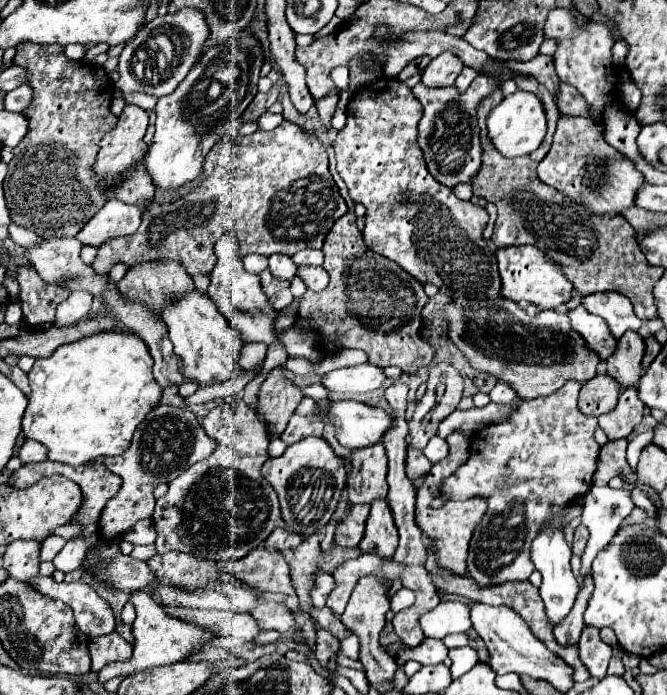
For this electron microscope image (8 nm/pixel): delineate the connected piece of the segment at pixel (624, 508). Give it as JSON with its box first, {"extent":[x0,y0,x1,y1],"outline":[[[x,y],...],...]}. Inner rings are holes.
{"extent":[582,487,634,577],"outline":[[[592,487],[586,497],[584,497],[584,509],[582,509],[582,523],[588,527],[589,539],[586,545],[586,551],[582,555],[582,577],[590,573],[590,565],[598,551],[602,551],[614,539],[614,533],[622,527],[624,519],[634,511],[634,501],[632,501],[632,491],[626,487],[612,489],[612,487]]]}

